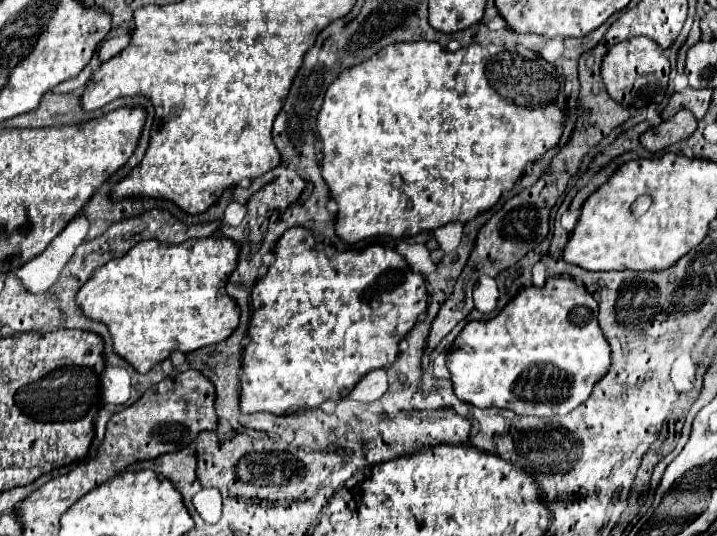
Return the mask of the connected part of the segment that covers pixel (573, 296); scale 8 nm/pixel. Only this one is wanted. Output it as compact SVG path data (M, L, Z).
M559 276L559 278L549 278L545 282L545 286L541 286L541 288L537 288L537 286L521 288L495 318L467 322L463 326L463 330L459 332L459 336L455 338L453 350L447 354L447 368L451 372L455 396L477 408L507 408L507 410L513 410L515 414L523 414L523 416L527 416L527 414L533 414L533 416L557 416L559 414L559 416L563 416L571 410L575 410L579 404L583 404L589 398L593 384L609 370L609 364L611 364L611 348L603 336L603 330L599 328L597 312L599 312L599 304L593 298L593 294L583 284L577 284L573 278Z

